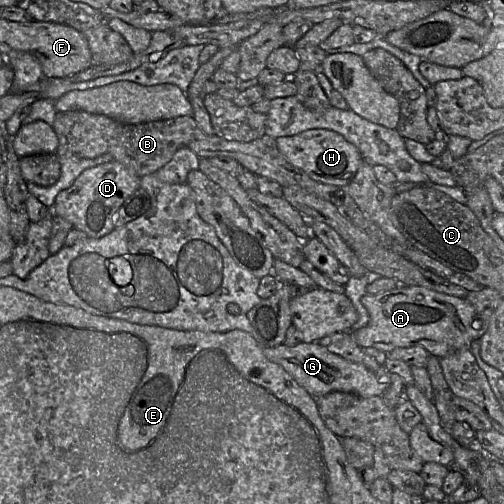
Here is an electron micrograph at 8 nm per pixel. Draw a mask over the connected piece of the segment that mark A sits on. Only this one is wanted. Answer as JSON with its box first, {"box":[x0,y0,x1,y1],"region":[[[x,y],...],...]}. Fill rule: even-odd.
{"box":[351,285,489,359],"region":[[[398,285],[391,290],[377,294],[366,293],[361,298],[362,304],[369,313],[369,322],[351,335],[360,347],[372,347],[383,352],[389,352],[397,347],[421,346],[429,355],[439,359],[461,348],[470,350],[473,340],[479,339],[486,331],[489,322],[486,317],[477,313],[474,306],[465,298],[460,298],[436,292],[421,286]]]}

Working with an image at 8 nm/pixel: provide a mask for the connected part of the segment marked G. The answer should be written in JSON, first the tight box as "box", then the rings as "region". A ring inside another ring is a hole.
{"box":[263,342,388,398],"region":[[[300,342],[292,347],[281,344],[264,348],[263,353],[268,360],[284,368],[301,387],[315,398],[329,392],[347,392],[368,398],[381,396],[388,387],[387,383],[378,380],[375,372],[360,363],[349,361],[330,352],[318,342]]]}

